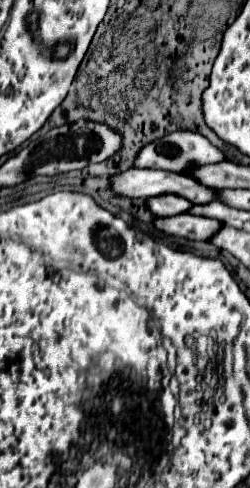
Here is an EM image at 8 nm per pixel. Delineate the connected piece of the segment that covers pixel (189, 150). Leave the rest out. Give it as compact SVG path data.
M177 130L157 142L147 144L139 152L135 166L187 174L189 168L199 168L225 160L227 156L205 136L189 130Z

